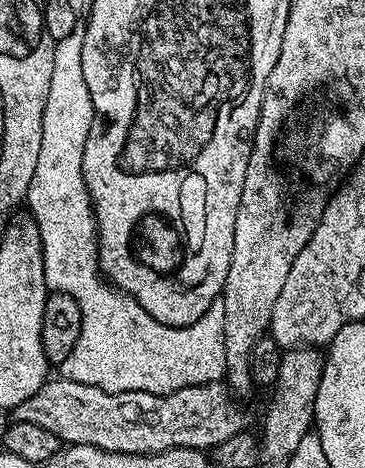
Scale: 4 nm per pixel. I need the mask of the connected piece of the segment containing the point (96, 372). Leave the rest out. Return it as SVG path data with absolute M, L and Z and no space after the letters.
M77 31L68 35L67 38L57 41L54 47L52 87L48 87L48 104L44 107L44 140L40 143L40 160L36 162L36 175L32 175L32 183L28 187L24 202L25 208L30 208L27 209L29 216L33 217L36 227L40 231L40 243L44 251L44 279L46 280L47 290L50 293L67 293L68 295L72 295L72 299L76 299L76 303L80 303L80 315L82 316L80 339L76 339L76 347L72 347L72 355L68 355L68 359L64 359L64 363L60 367L61 376L67 381L84 383L88 387L100 387L109 393L127 393L128 391L175 393L184 387L222 381L226 376L226 356L224 355L224 303L221 299L214 301L212 307L208 307L208 311L204 311L204 315L200 315L200 319L196 319L196 323L185 325L184 327L165 325L156 319L152 319L152 315L148 315L148 311L144 311L144 307L140 307L140 303L136 299L132 299L123 289L114 288L102 276L102 270L98 268L98 220L94 217L94 204L90 201L90 192L84 183L84 171L82 170L84 147L90 134L90 128L93 125L94 108L92 107L92 99L88 95L88 83L84 83L82 33Z

